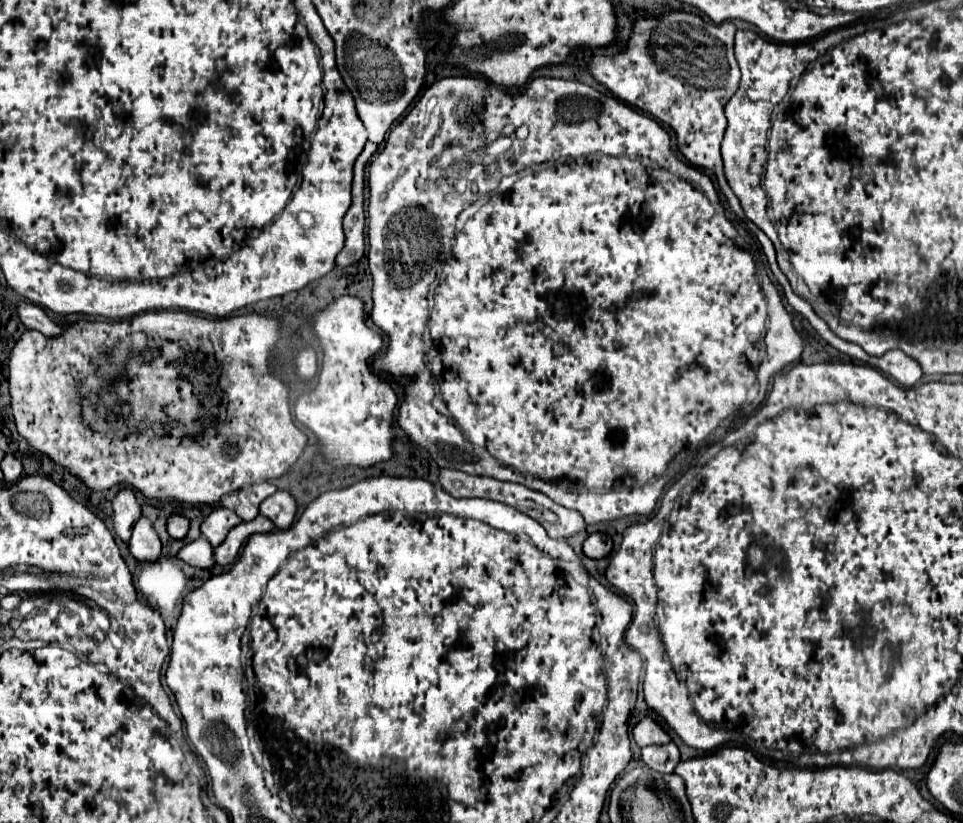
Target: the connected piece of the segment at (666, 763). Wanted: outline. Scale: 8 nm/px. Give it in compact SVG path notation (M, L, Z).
M669 742L669 744L663 744L663 746L645 746L641 752L643 752L641 760L649 768L653 768L661 774L671 774L681 760L679 748L675 746L675 742Z

